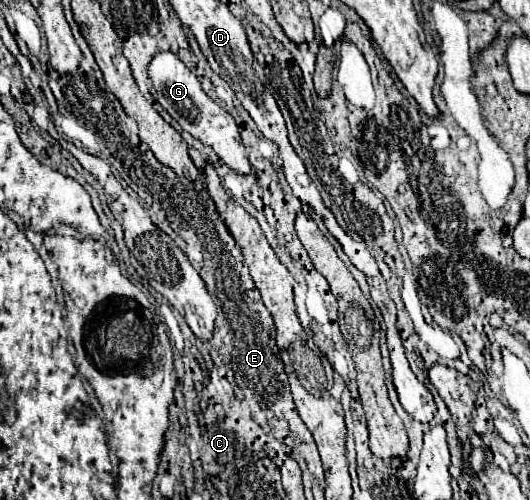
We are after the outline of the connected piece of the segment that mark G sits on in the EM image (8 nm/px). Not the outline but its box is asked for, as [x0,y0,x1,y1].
[149,52,251,174]

